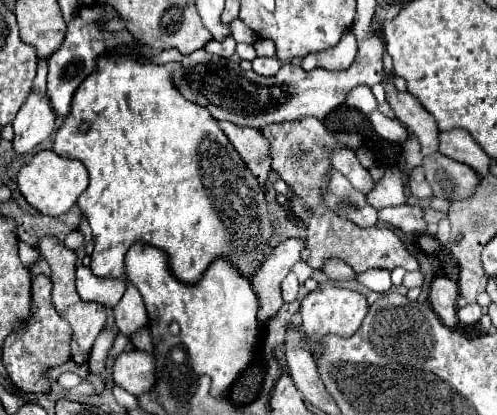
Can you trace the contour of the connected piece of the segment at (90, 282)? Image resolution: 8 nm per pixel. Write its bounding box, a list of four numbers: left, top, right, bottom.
[77,268,125,306]

